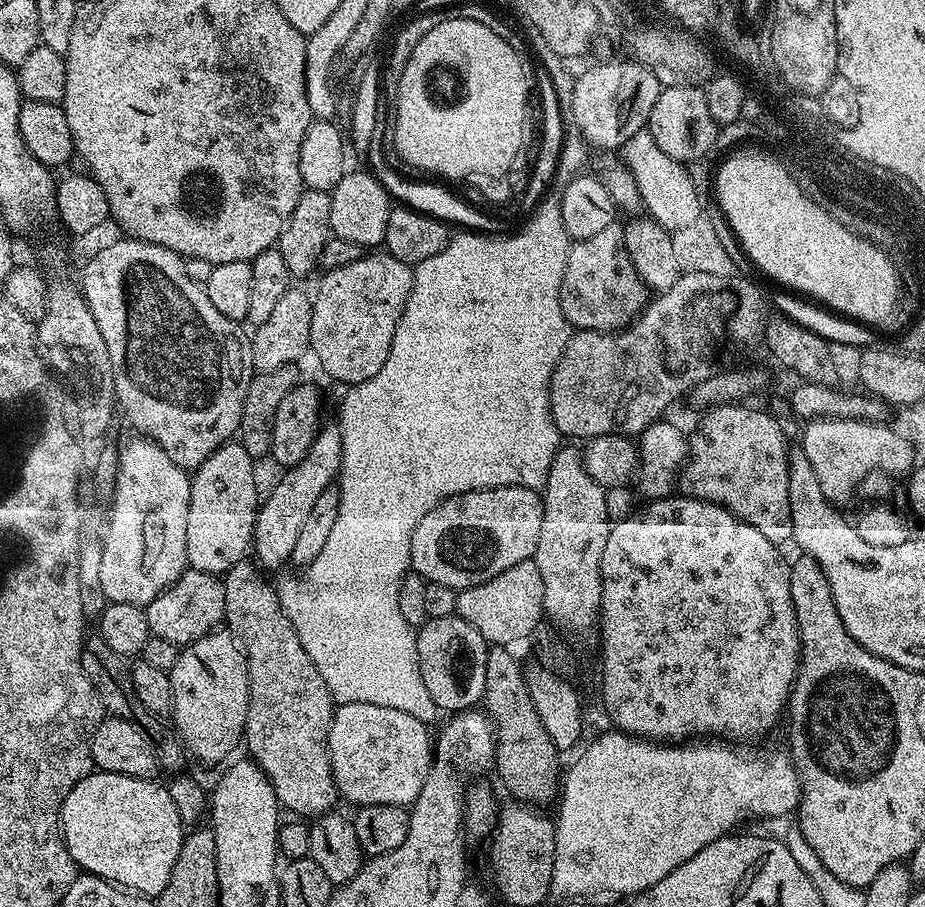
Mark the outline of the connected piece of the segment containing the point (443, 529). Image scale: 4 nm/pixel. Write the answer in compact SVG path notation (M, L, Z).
M502 486L451 496L418 522L418 530L414 530L414 538L410 542L411 571L424 577L429 584L441 584L457 590L490 582L490 578L498 578L502 570L510 570L510 566L518 566L518 562L535 557L538 534L542 531L543 509L541 493L535 488Z

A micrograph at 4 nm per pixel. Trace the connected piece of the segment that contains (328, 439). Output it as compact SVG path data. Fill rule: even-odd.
M332 422L325 428L324 425L317 427L314 442L310 442L310 450L306 450L306 458L302 458L302 462L298 462L293 468L287 469L283 473L284 477L269 490L268 496L266 492L256 513L251 547L255 563L261 569L280 568L291 561L298 533L301 532L314 501L321 496L322 490L333 487L345 459L339 423Z

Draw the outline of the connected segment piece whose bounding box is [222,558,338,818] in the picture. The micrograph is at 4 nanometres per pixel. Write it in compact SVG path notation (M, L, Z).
M246 558L222 577L226 590L224 624L243 648L248 663L248 709L243 743L246 748L248 744L247 755L256 761L266 778L270 778L281 809L288 811L289 808L296 818L315 818L333 811L338 801L328 753L334 701L326 682L322 682L322 674L318 674L318 666L314 666L310 654L302 650L302 642L298 642L298 634L290 618L286 618L286 610L282 610L279 591L263 575L267 576Z

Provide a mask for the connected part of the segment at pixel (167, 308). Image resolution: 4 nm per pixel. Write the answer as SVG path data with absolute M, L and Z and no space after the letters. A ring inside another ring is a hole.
M120 239L124 240L116 240L113 244L106 245L101 252L96 252L89 258L88 265L84 268L84 280L82 279L84 300L88 303L90 314L94 314L94 322L98 322L98 330L102 330L102 338L106 338L106 350L110 350L116 402L119 411L124 411L125 418L136 427L135 431L162 446L162 450L166 450L166 455L170 457L170 462L185 470L195 470L202 462L206 462L206 458L210 458L210 454L214 454L214 450L229 443L237 435L242 418L242 402L246 398L248 383L254 375L252 342L249 333L244 333L240 329L243 327L237 321L226 318L226 314L218 314L218 309L210 303L210 298L205 294L204 286L190 278L187 263L177 252L145 240Z

